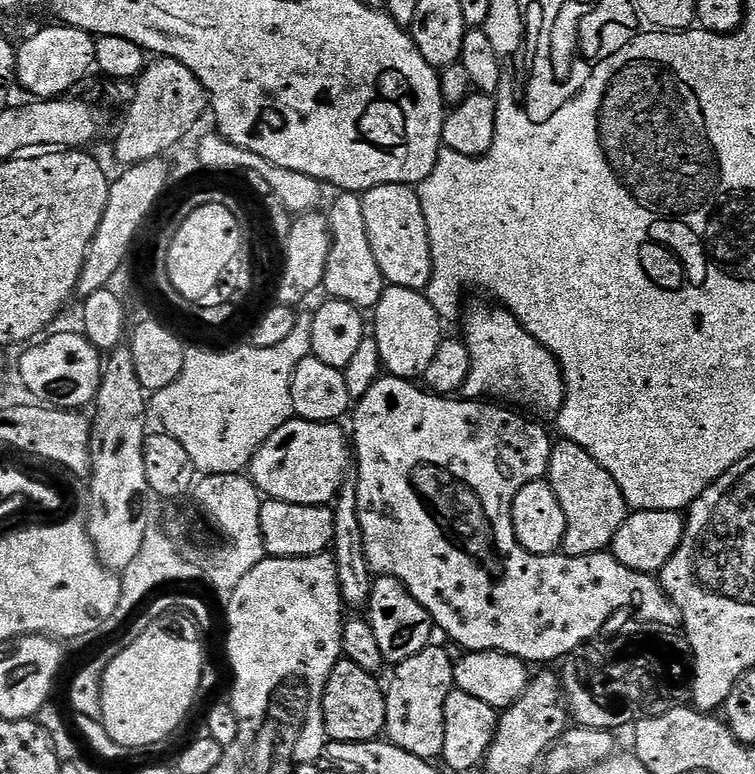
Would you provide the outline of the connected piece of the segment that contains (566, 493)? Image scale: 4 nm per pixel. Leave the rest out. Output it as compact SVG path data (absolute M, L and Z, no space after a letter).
M563 438L551 445L548 457L547 481L552 485L554 494L558 494L558 502L562 502L562 511L566 514L566 538L562 545L563 555L585 556L595 552L611 549L614 534L622 526L622 522L630 515L630 509L618 482L582 450L574 442Z

